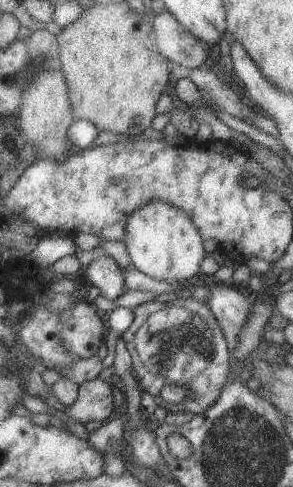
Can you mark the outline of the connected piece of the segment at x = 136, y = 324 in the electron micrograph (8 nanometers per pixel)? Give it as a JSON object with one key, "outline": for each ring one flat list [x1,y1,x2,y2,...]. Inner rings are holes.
{"outline":[[188,297,168,303,150,301,134,307,132,311,134,311,134,321,120,337,126,343,126,349,132,357,134,377,138,379,142,393,152,395,156,407,166,409,166,413,188,411,198,415,210,409,216,403,230,373,226,339,210,307,198,299],[168,381,186,387,192,395,176,405,164,401,160,397,160,389]]}

